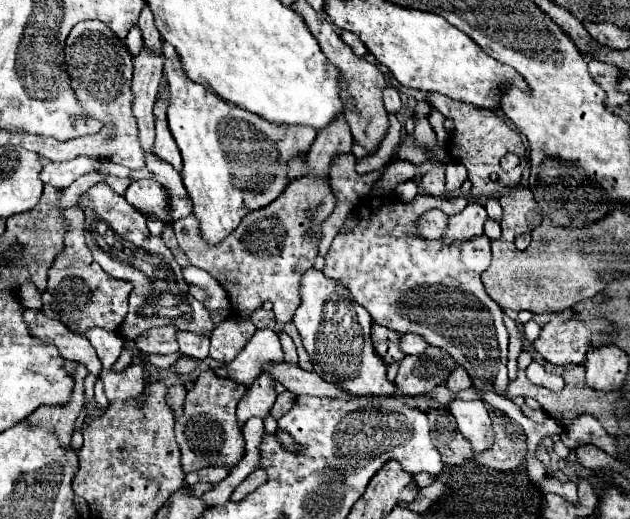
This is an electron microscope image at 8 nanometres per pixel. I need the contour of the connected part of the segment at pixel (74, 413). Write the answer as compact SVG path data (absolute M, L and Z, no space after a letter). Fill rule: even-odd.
M79 364L73 374L73 378L75 378L73 396L65 406L41 406L27 420L31 426L45 426L49 430L55 430L57 440L61 442L63 448L71 448L73 426L83 408L83 378L85 378L85 374L87 374L85 366Z

